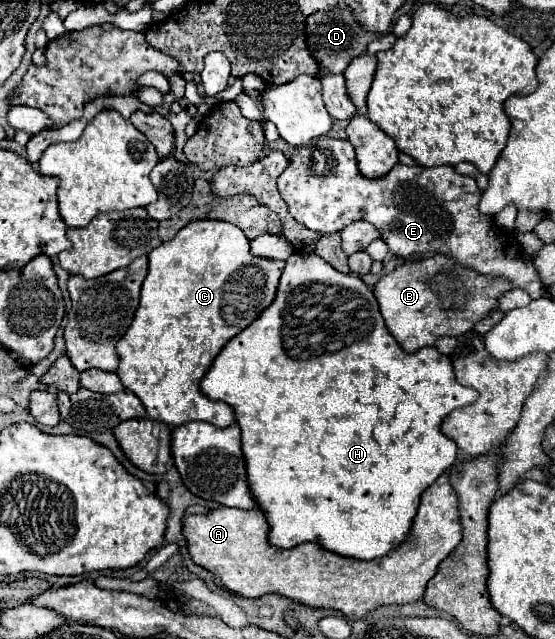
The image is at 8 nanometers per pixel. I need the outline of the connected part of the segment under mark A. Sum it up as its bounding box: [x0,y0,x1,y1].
[182,474,462,620]

